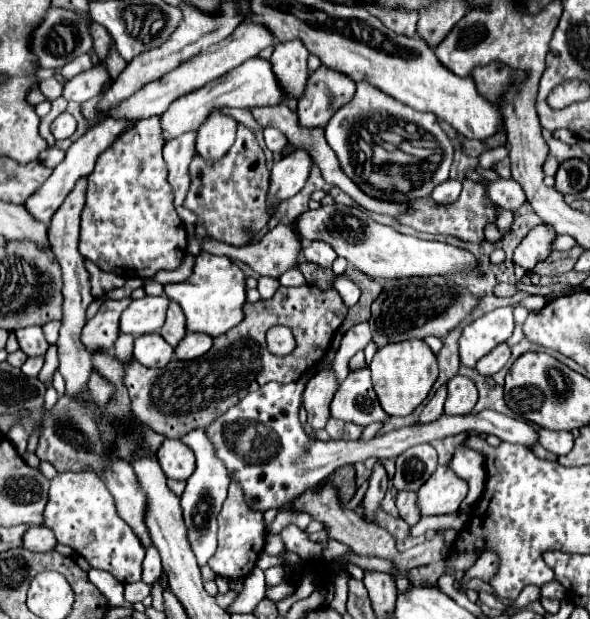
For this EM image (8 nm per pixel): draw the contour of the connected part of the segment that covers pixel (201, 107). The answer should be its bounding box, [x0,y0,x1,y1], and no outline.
[160,57,286,141]

